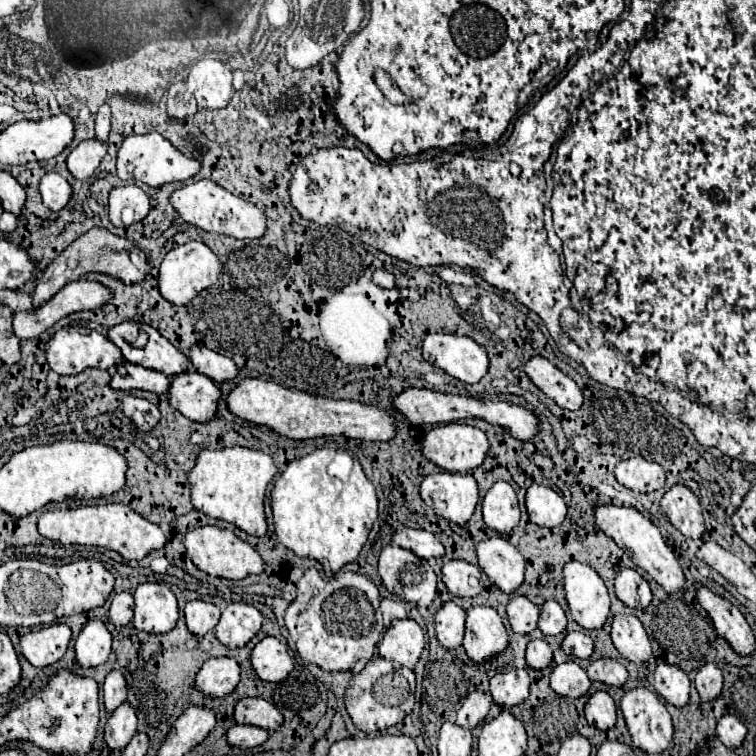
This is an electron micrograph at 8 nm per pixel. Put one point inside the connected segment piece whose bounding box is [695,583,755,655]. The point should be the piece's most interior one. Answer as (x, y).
(728, 620)

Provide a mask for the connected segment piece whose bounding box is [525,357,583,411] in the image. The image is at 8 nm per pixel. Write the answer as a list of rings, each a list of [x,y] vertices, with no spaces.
[[[531,357],[527,361],[527,365],[525,365],[525,373],[559,407],[575,411],[575,409],[579,409],[583,405],[583,391],[581,391],[581,387],[571,377],[561,373],[547,359]]]

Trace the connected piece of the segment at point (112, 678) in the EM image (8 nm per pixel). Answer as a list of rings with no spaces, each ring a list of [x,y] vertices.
[[[113,669],[103,685],[103,697],[105,697],[105,707],[107,711],[115,711],[125,699],[127,699],[127,685],[125,685],[125,675],[121,669]]]

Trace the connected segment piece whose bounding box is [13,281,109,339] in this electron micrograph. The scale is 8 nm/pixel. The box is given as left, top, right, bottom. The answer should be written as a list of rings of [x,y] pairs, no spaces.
[[[73,281],[37,309],[13,313],[13,331],[19,339],[35,339],[59,319],[85,309],[97,309],[109,301],[109,291],[101,283]]]

